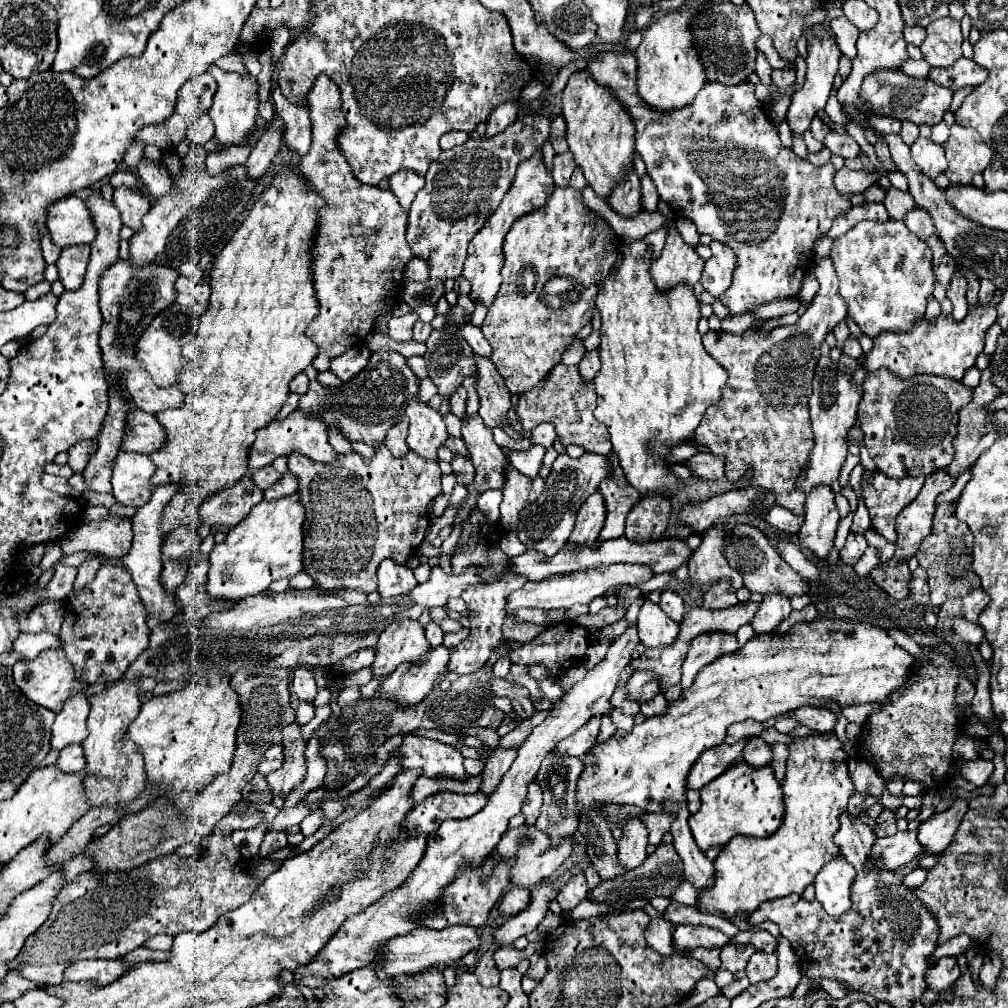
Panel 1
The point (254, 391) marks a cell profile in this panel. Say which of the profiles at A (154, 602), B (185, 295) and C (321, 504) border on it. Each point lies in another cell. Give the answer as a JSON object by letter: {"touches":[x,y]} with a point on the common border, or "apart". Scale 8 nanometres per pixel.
{"A":{"touches":[168,503]},"B":{"touches":[208,301]},"C":"apart"}

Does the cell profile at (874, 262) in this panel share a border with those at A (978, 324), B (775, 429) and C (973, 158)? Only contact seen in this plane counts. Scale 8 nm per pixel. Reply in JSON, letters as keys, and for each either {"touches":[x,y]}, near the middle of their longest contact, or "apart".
{"A":{"touches":[898,331]},"B":{"touches":[838,285]},"C":"apart"}

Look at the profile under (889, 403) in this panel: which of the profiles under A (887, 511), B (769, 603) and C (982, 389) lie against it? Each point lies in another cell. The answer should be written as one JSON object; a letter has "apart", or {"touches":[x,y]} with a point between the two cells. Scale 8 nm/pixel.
{"A":{"touches":[899,478]},"B":"apart","C":{"touches":[956,430]}}

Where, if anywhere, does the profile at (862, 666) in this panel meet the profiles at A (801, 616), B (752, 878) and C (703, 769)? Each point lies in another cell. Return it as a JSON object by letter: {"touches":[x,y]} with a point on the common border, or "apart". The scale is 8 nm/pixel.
{"A":{"touches":[794,626]},"B":{"touches":[713,878]},"C":{"touches":[696,761]}}

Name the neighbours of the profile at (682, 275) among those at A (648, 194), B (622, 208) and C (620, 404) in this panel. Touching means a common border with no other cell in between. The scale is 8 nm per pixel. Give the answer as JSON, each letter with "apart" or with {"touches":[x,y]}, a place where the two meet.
{"A":"apart","B":"apart","C":{"touches":[655,286]}}

